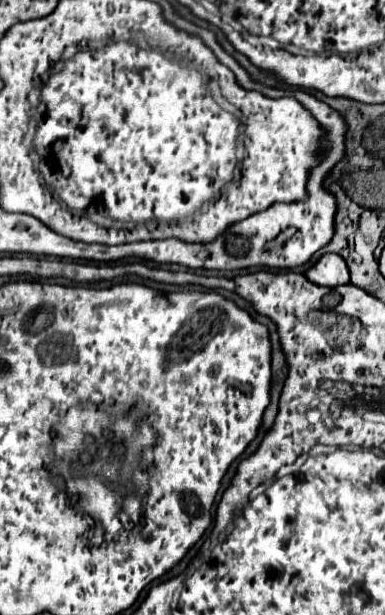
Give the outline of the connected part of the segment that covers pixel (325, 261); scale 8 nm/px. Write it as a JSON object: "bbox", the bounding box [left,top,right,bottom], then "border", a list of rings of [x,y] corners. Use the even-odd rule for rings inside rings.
{"bbox":[305,253,349,287],"border":[[[325,253],[319,257],[319,261],[305,271],[305,277],[309,281],[315,281],[323,287],[337,287],[349,283],[349,271],[341,255]]]}

